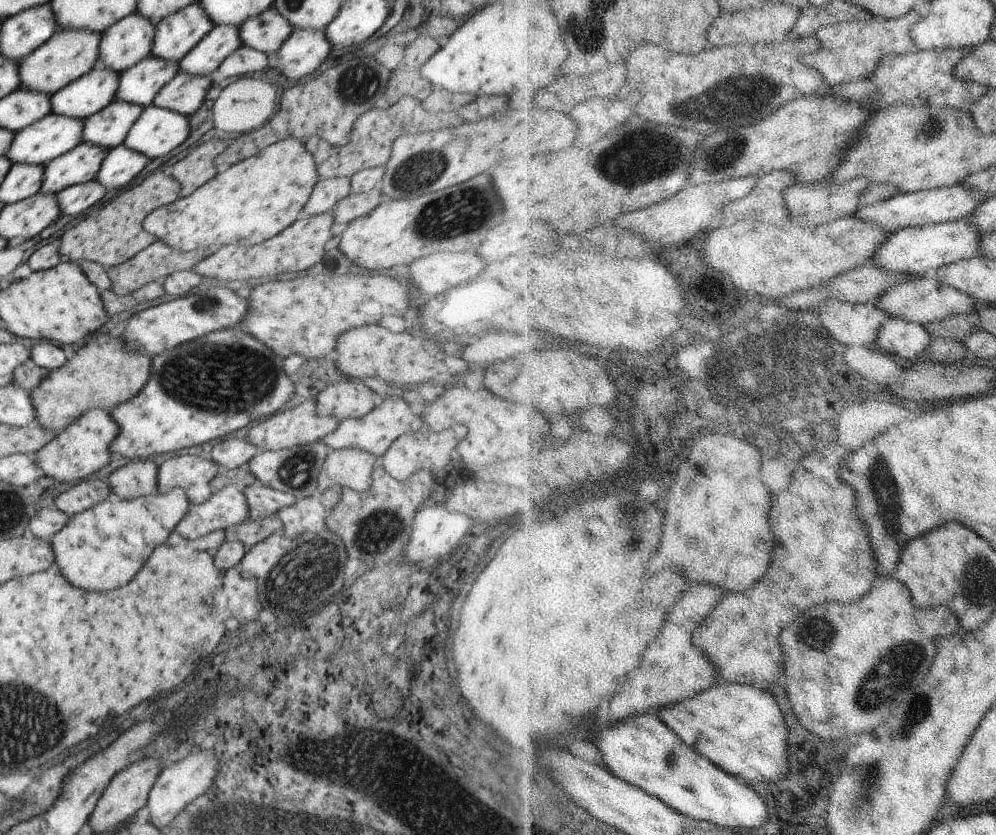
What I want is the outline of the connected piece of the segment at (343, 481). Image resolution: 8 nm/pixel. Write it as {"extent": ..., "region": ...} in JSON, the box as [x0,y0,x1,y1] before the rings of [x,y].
{"extent":[317,448,379,493],"region":[[[358,448],[331,449],[318,474],[317,491],[325,493],[330,486],[338,485],[365,492],[371,486],[372,474],[379,462],[372,454]]]}

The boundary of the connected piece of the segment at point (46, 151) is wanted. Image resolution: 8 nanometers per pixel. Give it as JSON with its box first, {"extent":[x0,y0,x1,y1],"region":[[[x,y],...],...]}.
{"extent":[5,112,84,166],"region":[[[50,112],[41,120],[16,132],[5,156],[13,164],[36,164],[36,166],[46,166],[52,160],[63,156],[66,152],[70,152],[70,150],[73,150],[83,142],[83,127],[84,120],[58,116],[58,114],[52,114],[52,112]]]}

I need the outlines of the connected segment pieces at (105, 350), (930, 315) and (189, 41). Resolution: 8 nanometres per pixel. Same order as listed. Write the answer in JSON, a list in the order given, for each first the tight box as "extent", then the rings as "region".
[{"extent":[30,332,152,434],"region":[[[116,332],[118,338],[110,334],[92,336],[64,366],[50,371],[40,386],[30,392],[36,410],[35,423],[58,434],[90,410],[99,409],[112,414],[116,407],[134,398],[146,386],[152,370],[151,357],[128,352],[119,332]]]},{"extent":[878,277,979,326],"region":[[[935,277],[916,278],[910,282],[892,288],[878,300],[878,308],[886,310],[890,317],[904,318],[910,322],[920,322],[924,326],[932,322],[945,321],[962,314],[976,313],[976,304],[979,302],[964,290],[948,286]]]},{"extent":[149,1,214,62],"region":[[[197,1],[156,23],[156,34],[149,56],[180,62],[213,29],[214,24],[202,10],[200,1]]]}]

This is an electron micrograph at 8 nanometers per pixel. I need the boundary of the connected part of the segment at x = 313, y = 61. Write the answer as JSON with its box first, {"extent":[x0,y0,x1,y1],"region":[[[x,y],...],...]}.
{"extent":[276,28,333,81],"region":[[[293,28],[290,37],[276,54],[283,80],[302,81],[311,78],[333,49],[325,30],[300,30]]]}

